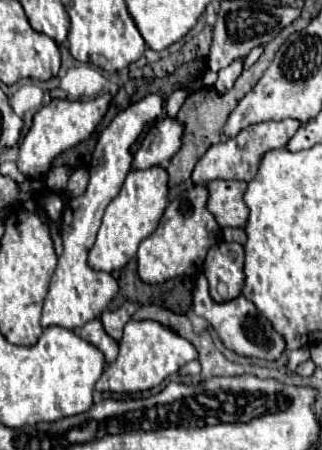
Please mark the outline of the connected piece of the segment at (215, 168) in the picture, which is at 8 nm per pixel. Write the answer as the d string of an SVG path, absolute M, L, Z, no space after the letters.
M286 118L286 120L280 120L280 122L270 120L270 122L260 122L260 124L252 124L252 126L244 128L238 136L228 138L226 142L220 142L220 144L214 144L214 146L208 148L208 152L198 160L198 164L192 172L192 182L194 184L208 184L208 182L218 180L218 178L250 182L258 172L262 156L268 150L284 148L286 142L290 140L290 136L294 136L294 132L298 128L300 128L300 122L294 120L294 118Z

